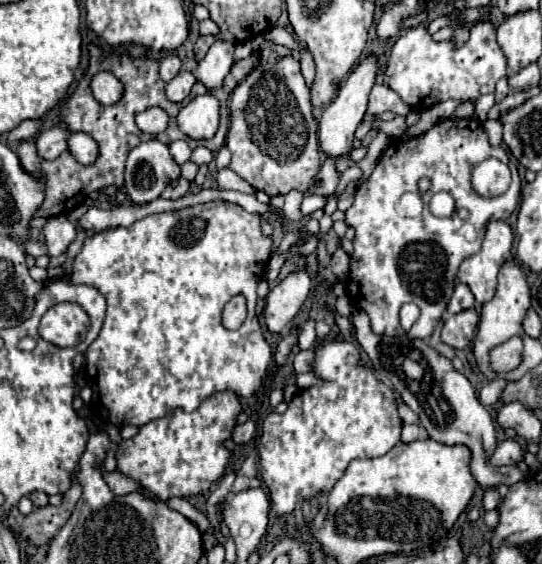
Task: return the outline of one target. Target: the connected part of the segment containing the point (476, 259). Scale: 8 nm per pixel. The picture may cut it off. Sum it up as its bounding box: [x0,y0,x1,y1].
[457,220,513,304]

